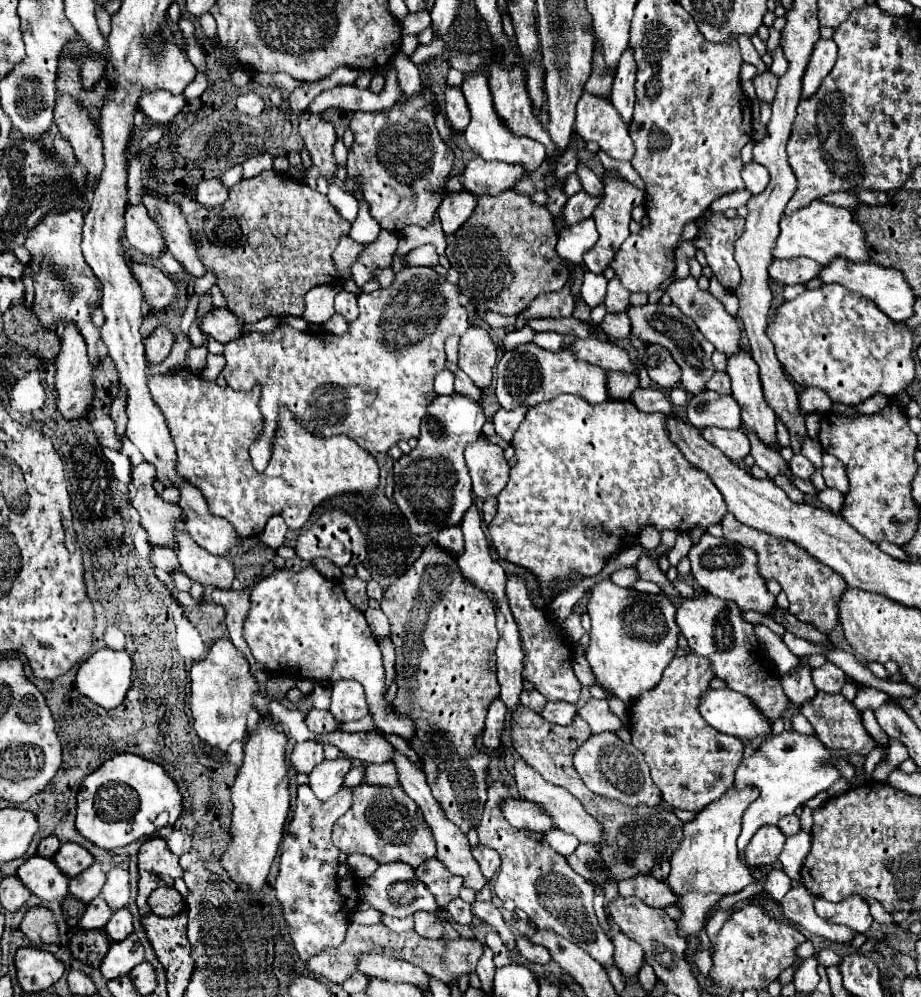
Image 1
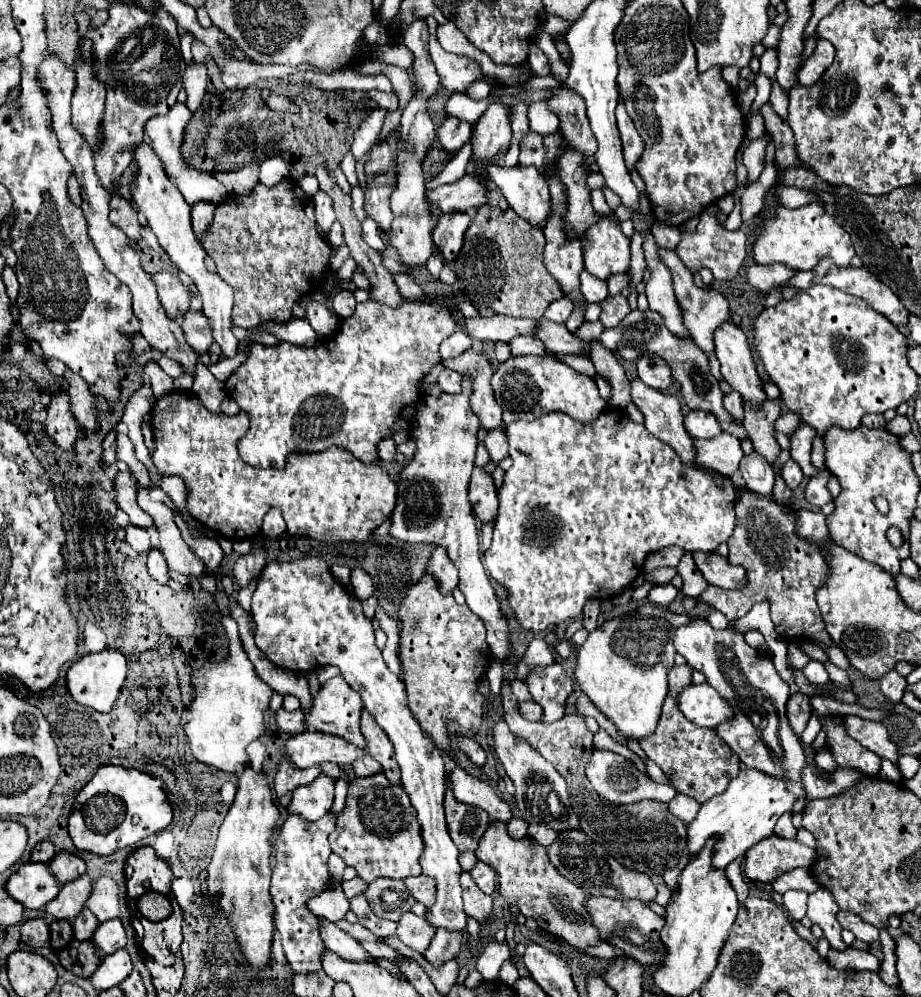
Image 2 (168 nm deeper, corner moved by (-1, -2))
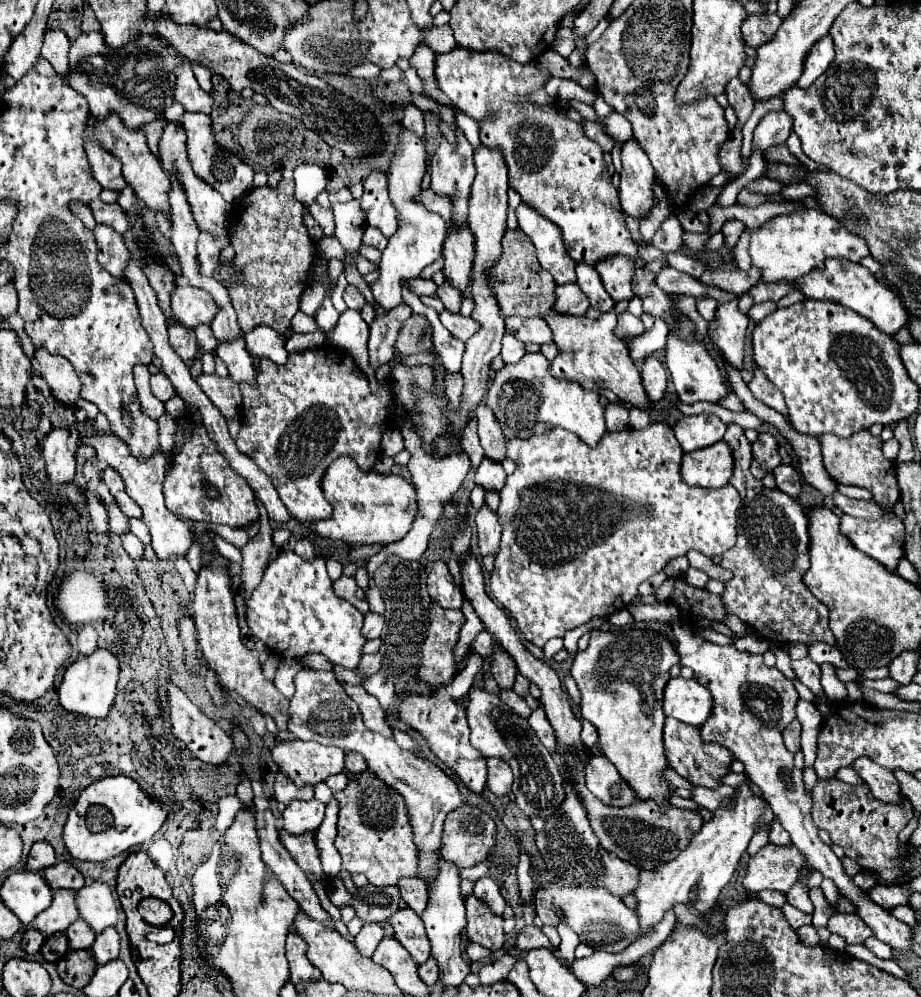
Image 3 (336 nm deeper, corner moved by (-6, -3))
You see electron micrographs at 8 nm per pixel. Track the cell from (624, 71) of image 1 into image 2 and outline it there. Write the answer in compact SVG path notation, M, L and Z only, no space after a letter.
M619 100L619 106L617 106L617 128L619 128L619 134L621 134L621 142L623 142L623 158L625 158L627 170L635 170L635 164L639 162L639 158L645 150L645 144L643 144L641 136L637 134L633 120L625 112L621 100Z

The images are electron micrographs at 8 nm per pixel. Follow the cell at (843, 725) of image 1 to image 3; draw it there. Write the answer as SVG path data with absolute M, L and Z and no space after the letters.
M860 757L858 761L854 761L854 771L862 777L862 781L868 783L872 795L884 803L898 803L900 801L900 787L898 781L894 779L892 771L886 771L882 767L878 767L878 763L874 763L872 759Z

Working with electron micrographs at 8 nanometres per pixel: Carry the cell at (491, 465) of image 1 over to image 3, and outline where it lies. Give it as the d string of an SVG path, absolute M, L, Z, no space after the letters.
M484 503L474 519L478 527L478 541L480 541L480 553L482 555L496 555L498 553L498 543L500 543L500 533L502 527L498 523L498 515Z

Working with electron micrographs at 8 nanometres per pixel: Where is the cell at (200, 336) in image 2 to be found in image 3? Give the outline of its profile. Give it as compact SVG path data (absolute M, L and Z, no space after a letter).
M172 323L172 325L168 327L168 333L170 333L170 345L174 347L174 351L176 351L184 361L190 361L190 359L196 357L196 353L198 353L198 343L196 343L194 329L182 327L180 323Z

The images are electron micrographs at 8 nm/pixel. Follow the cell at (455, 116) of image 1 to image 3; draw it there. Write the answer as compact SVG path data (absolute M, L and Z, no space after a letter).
M458 129L458 139L456 143L450 143L444 135L442 135L442 143L438 147L438 151L434 153L434 157L430 159L430 175L432 175L432 189L436 193L448 195L454 201L454 225L464 225L466 223L466 215L468 215L468 199L470 199L470 185L474 181L476 169L474 169L474 161L472 161L474 149L468 143L468 139L464 137L464 131Z

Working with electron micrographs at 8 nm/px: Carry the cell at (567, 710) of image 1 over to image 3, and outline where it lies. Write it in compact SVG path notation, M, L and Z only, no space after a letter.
M508 689L508 691L500 691L500 699L502 699L510 709L514 709L520 717L524 717L524 719L530 717L532 709L530 709L528 703L526 703L520 695L516 695L512 689Z

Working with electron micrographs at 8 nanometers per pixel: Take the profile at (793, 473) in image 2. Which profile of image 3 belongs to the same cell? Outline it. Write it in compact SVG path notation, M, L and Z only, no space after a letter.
M778 465L774 469L774 473L776 473L776 487L788 495L798 497L798 493L802 491L802 481L800 481L798 469L792 465Z

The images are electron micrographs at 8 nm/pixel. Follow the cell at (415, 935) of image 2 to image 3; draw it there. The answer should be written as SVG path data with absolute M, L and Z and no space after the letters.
M402 907L394 917L390 917L390 923L394 927L394 937L422 965L430 957L430 941L426 939L422 919L408 907Z

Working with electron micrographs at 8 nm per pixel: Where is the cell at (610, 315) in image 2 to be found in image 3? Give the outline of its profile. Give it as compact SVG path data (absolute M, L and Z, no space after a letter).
M622 311L618 315L618 325L614 329L616 337L624 337L624 335L640 335L642 333L642 321L634 315L630 315L628 311Z

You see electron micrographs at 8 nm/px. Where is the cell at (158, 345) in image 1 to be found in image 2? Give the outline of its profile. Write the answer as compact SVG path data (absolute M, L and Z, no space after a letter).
M149 362L143 372L145 372L145 376L149 378L149 384L151 384L151 390L153 390L153 396L155 396L155 398L161 398L161 396L173 392L173 378L167 376L167 374L157 366L157 362Z

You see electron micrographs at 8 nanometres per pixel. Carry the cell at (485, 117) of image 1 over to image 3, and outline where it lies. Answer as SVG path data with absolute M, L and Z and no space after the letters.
M520 203L516 215L520 229L530 237L530 241L538 251L540 265L552 273L554 281L558 285L576 283L576 273L574 273L576 263L564 249L560 235L562 231L558 231L558 225L550 223L550 219L546 219L544 215L538 215L534 207L526 207L526 203Z

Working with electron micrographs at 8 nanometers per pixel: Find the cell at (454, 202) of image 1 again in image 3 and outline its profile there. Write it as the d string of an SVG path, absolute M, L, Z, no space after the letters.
M450 227L444 239L444 275L446 281L460 291L470 283L474 261L474 235L470 227Z

